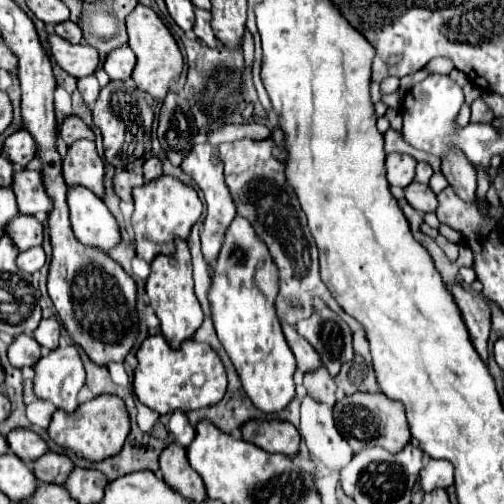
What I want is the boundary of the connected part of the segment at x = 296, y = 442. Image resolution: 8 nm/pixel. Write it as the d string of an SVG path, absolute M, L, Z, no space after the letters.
M248 421L242 425L242 437L268 453L294 457L300 447L300 433L288 421Z

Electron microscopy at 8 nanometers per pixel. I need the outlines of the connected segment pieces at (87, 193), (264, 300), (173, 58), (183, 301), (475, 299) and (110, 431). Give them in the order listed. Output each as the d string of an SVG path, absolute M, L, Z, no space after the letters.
M80 185L68 187L68 207L72 231L80 243L102 251L118 245L118 223L98 195Z
M238 217L226 231L216 269L212 271L210 305L220 343L230 355L242 389L262 413L280 413L294 399L296 359L282 335L276 317L274 299L278 293L278 271L262 241L250 229L246 219Z
M136 5L136 9L126 17L128 27L128 45L136 53L136 67L132 71L132 81L138 89L152 95L154 101L164 101L164 97L170 91L170 83L178 79L182 73L182 53L172 37L172 33L166 29L166 25L160 21L160 17L146 5Z
M176 239L176 253L172 257L158 255L152 261L152 271L146 281L146 293L150 297L150 305L154 307L156 317L160 319L162 335L172 349L178 349L182 341L194 337L196 329L202 325L202 309L194 295L192 261L190 261L190 251L186 241Z
M450 283L448 285L460 313L464 319L464 325L470 333L470 341L476 347L478 355L486 361L486 343L488 343L488 333L490 333L490 309L488 303L480 295L472 295L466 291L460 283Z
M98 395L92 401L80 405L74 411L74 415L66 415L64 411L54 411L52 421L48 425L48 435L56 445L74 451L78 457L90 463L98 463L112 455L118 455L128 431L130 431L128 411L122 399L116 395Z

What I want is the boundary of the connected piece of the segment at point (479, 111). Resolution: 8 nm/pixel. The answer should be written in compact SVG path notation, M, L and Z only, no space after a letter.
M476 99L472 103L472 119L470 121L474 121L474 123L492 123L492 119L494 119L492 111L484 105L482 99Z

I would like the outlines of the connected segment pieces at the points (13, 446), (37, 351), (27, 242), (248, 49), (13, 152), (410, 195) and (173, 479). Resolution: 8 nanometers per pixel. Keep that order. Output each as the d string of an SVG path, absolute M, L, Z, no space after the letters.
M10 431L6 435L6 441L10 445L10 451L18 455L24 463L32 463L48 451L46 441L34 431Z
M18 335L14 343L8 347L8 359L14 367L32 367L42 357L42 349L38 341L28 335Z
M18 213L8 225L6 225L6 235L16 243L20 251L26 251L34 245L42 245L44 239L44 227L42 223L36 221L32 215L22 215Z
M246 31L244 35L244 43L242 43L242 53L244 53L244 63L248 69L252 69L252 63L254 63L254 39L252 35Z
M16 131L4 141L4 155L20 167L26 167L28 161L34 159L34 139L30 139L28 131Z
M412 181L406 189L404 189L404 197L406 201L420 213L428 213L428 211L436 211L438 201L436 195L432 193L432 189L428 185L422 185L418 181Z
M170 443L160 455L160 473L168 487L174 487L182 497L194 503L206 501L206 487L202 477L190 467L186 459L186 449Z

